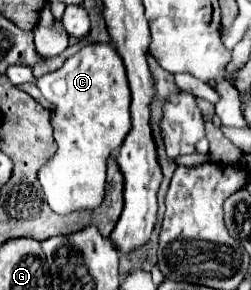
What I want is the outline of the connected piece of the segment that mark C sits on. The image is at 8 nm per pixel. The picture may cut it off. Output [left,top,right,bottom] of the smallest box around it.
[38,43,130,215]

